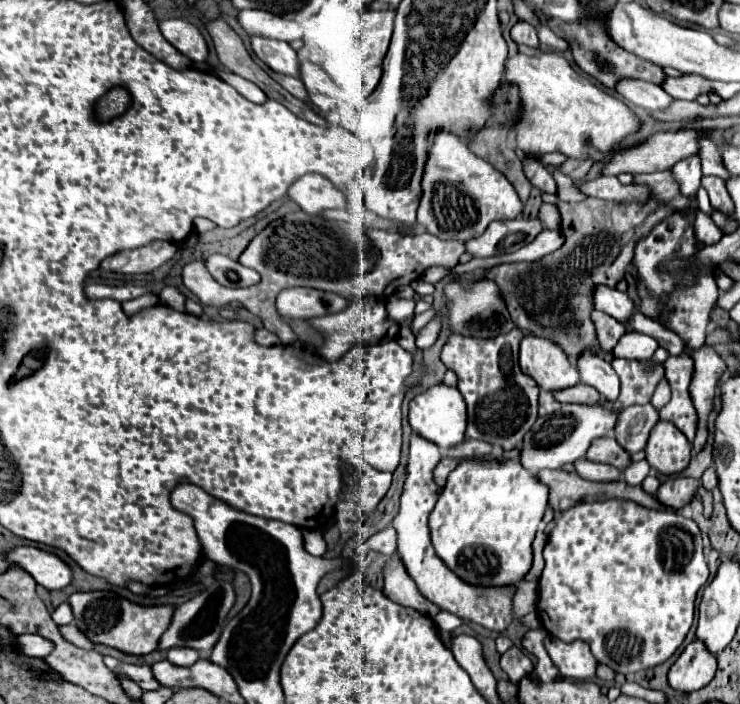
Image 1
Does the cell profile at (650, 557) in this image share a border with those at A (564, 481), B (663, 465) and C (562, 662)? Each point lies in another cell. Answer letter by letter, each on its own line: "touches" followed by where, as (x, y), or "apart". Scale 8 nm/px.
A: touches (618, 499)
B: apart
C: touches (573, 641)

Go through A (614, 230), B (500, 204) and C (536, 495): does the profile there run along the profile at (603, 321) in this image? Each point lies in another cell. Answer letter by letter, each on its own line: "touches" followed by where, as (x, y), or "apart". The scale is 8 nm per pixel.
A: touches (594, 327)
B: apart
C: apart

